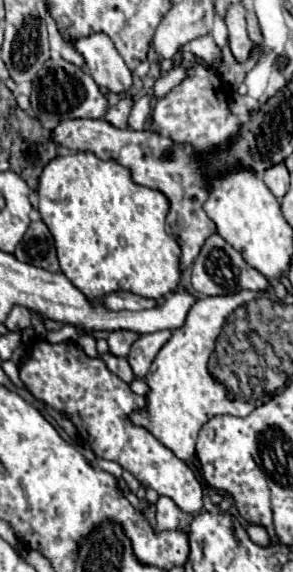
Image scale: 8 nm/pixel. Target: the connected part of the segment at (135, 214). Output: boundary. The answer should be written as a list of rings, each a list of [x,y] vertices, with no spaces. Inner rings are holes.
[[[71,153],[71,155],[59,155],[55,159],[51,159],[41,177],[39,177],[39,189],[37,189],[37,195],[39,195],[39,213],[41,213],[41,219],[43,223],[49,227],[53,239],[55,239],[55,249],[57,249],[57,259],[59,259],[59,265],[61,265],[61,271],[71,279],[71,283],[93,303],[95,299],[103,299],[103,295],[107,293],[113,293],[113,291],[131,291],[135,295],[141,295],[141,297],[151,297],[151,299],[159,299],[159,297],[165,297],[169,295],[179,279],[181,279],[181,269],[179,269],[179,253],[181,249],[177,247],[177,241],[175,237],[167,235],[165,233],[165,215],[169,211],[169,201],[165,199],[165,195],[161,195],[161,191],[153,191],[149,187],[143,187],[143,185],[137,185],[133,183],[131,175],[129,175],[129,169],[125,169],[123,165],[119,165],[117,161],[109,159],[109,161],[103,161],[99,157],[95,157],[93,153]]]

